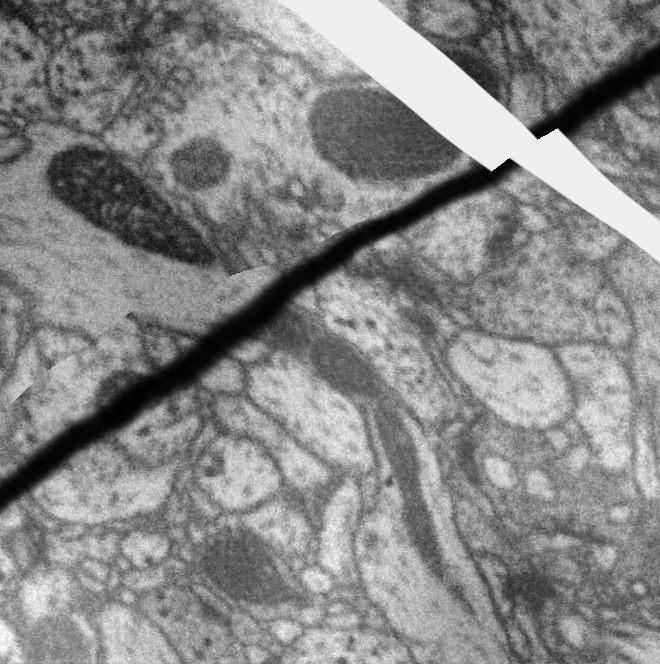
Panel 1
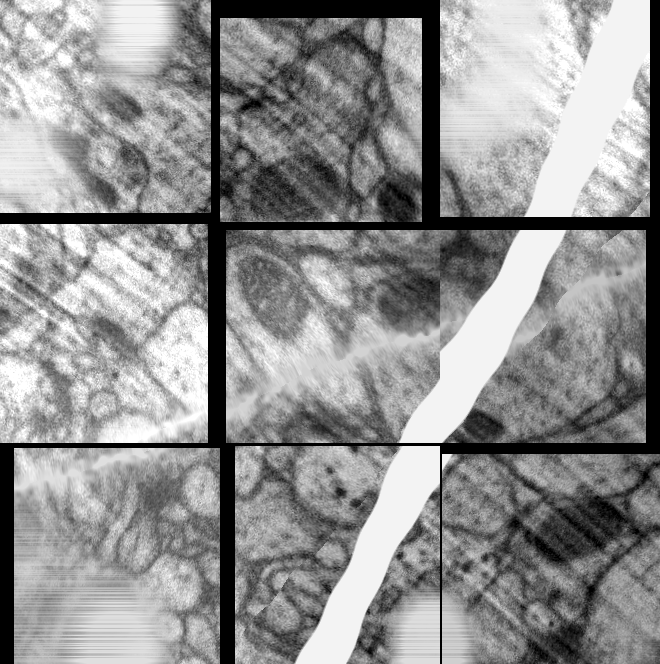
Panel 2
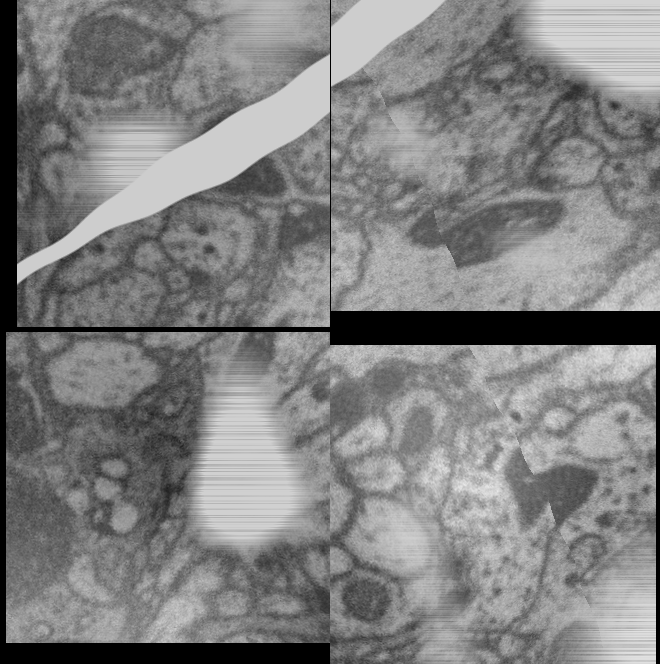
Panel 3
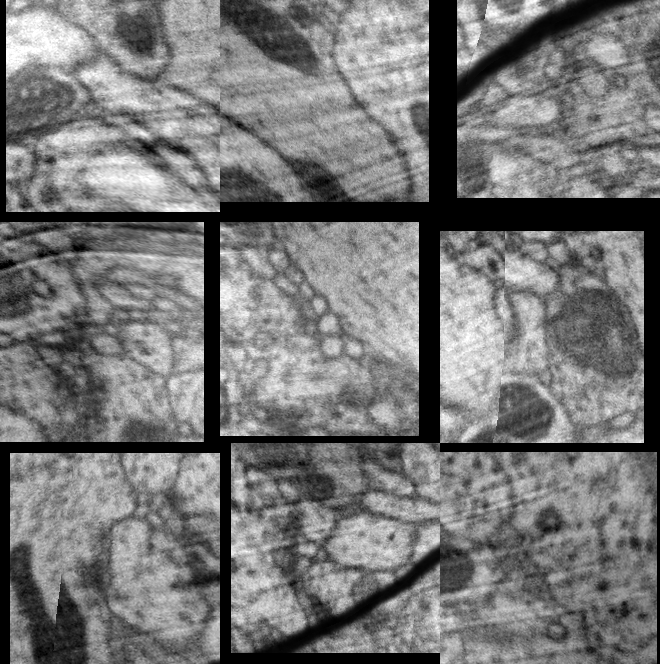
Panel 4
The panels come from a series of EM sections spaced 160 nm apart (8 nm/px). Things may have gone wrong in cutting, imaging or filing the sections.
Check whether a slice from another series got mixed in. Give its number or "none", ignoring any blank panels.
2

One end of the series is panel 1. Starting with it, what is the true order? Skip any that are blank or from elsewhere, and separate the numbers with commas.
1, 3, 4

